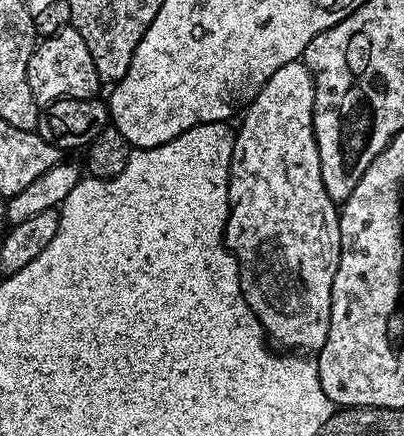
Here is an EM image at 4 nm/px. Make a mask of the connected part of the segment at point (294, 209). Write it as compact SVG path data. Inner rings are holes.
M304 60L292 61L271 79L267 79L265 86L257 92L256 97L249 102L244 110L245 118L235 129L233 139L233 154L229 164L229 218L225 220L225 248L233 254L239 267L241 276L241 294L245 302L251 307L251 311L259 319L261 328L265 330L265 336L270 342L282 345L285 351L320 351L327 339L327 331L331 323L331 287L335 283L335 271L339 267L339 255L341 254L341 240L339 239L339 209L333 200L327 195L327 187L323 187L323 175L319 167L319 151L313 134L313 104L315 103L315 87L313 76Z

